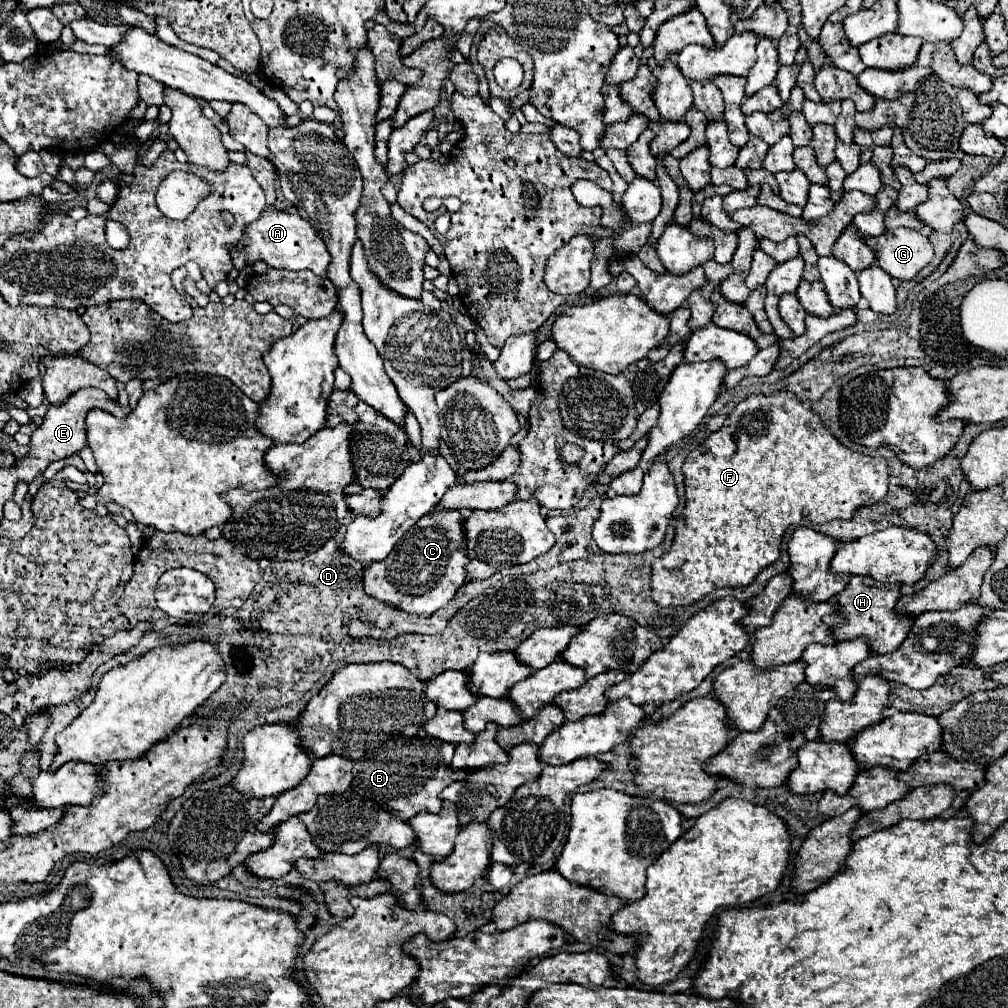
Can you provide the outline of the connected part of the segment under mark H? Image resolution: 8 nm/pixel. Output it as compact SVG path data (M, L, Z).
M852 577L848 585L832 597L832 603L838 607L838 611L832 615L824 615L824 623L828 625L832 639L836 643L866 637L872 653L878 655L892 653L902 645L912 625L912 619L896 615L894 605L898 597L900 597L900 585L888 585L888 583L876 583L874 579Z

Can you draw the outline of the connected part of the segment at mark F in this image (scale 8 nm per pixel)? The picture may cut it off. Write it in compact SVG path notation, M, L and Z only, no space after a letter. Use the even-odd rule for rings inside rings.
M778 391L776 395L750 395L748 399L744 399L742 403L738 403L732 413L728 415L726 423L722 425L720 431L712 433L702 445L698 445L694 451L688 453L684 465L682 465L682 473L684 473L684 483L686 483L686 507L682 513L682 519L676 519L676 535L672 541L672 547L668 553L664 553L660 559L656 559L652 563L652 599L660 605L660 607L676 607L676 605L692 605L696 603L700 597L712 593L714 589L720 587L746 587L754 581L754 577L768 567L770 563L774 563L778 559L778 549L780 549L780 541L784 531L790 525L800 525L800 523L812 523L812 525L822 525L834 519L852 519L854 511L858 511L860 507L866 505L874 505L878 503L886 491L888 491L888 465L884 463L884 459L876 459L876 457L868 457L868 455L860 455L854 453L846 447L842 447L834 435L824 427L824 423L820 421L820 417L812 411L806 409L796 395L788 395L786 391Z

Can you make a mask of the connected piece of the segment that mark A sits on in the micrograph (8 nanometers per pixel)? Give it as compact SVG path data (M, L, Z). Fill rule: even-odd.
M274 209L264 211L254 223L248 223L244 227L242 239L230 247L230 257L236 271L242 271L244 267L256 261L264 261L268 267L276 269L310 269L320 277L326 277L326 267L330 263L330 253L322 237L310 227L310 223L306 223L306 219L302 219L300 215L290 215Z

